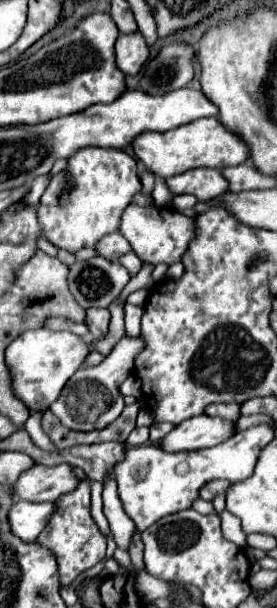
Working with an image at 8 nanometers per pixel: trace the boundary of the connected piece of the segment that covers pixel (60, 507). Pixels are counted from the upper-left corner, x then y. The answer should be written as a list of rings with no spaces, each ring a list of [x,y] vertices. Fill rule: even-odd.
[[[79,481],[79,487],[75,491],[63,495],[63,499],[55,501],[55,511],[53,511],[47,527],[41,531],[37,543],[53,551],[53,555],[57,559],[57,567],[59,567],[59,581],[63,585],[69,585],[81,573],[85,573],[87,569],[95,567],[99,561],[105,559],[107,541],[91,517],[89,481]]]

